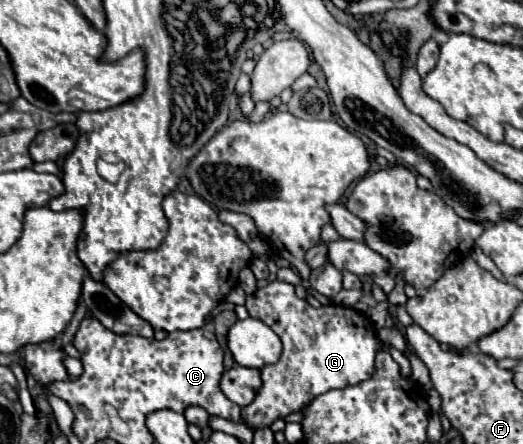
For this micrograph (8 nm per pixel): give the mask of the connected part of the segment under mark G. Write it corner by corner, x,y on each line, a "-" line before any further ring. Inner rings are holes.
272,281
266,287
258,289
254,295
248,295
246,309
250,317
260,319
266,323
282,341
284,351
278,363
268,365
262,369
262,387
254,399
252,405
242,409
242,421
250,427
270,427
276,419
284,419
290,413
296,413
312,403
314,397
324,395
332,389
344,389
350,385
356,385
360,381
366,381
374,375
374,357
384,347
378,333
374,331
370,319
352,307
344,305
322,305
320,309
314,309
306,303
306,299
300,299
294,291
294,285
284,281

